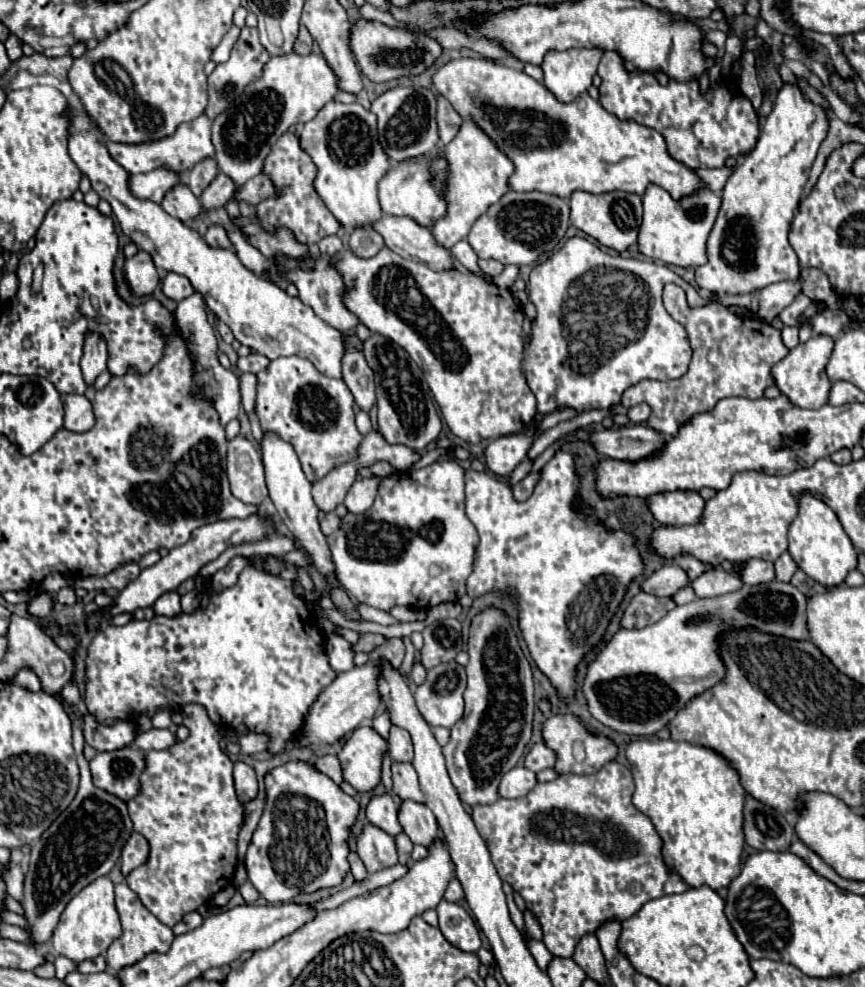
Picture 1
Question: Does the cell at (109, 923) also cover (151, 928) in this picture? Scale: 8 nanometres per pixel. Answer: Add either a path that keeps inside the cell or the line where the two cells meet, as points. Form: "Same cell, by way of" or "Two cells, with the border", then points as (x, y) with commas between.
Two cells, with the border (104, 955), (107, 954), (108, 947), (110, 947), (110, 945), (116, 939), (119, 939), (123, 933), (119, 913), (115, 904), (115, 885)

